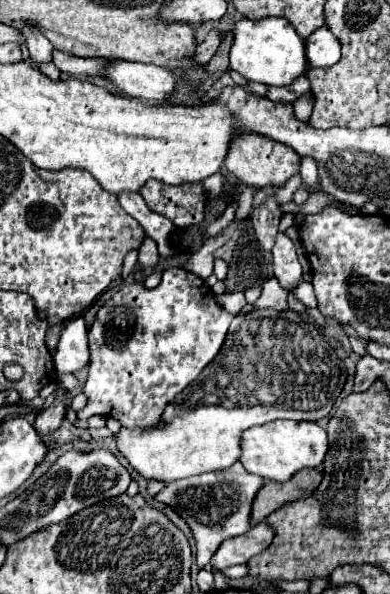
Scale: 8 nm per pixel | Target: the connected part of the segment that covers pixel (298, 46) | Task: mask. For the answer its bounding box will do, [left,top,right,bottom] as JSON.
[230,18,308,86]

